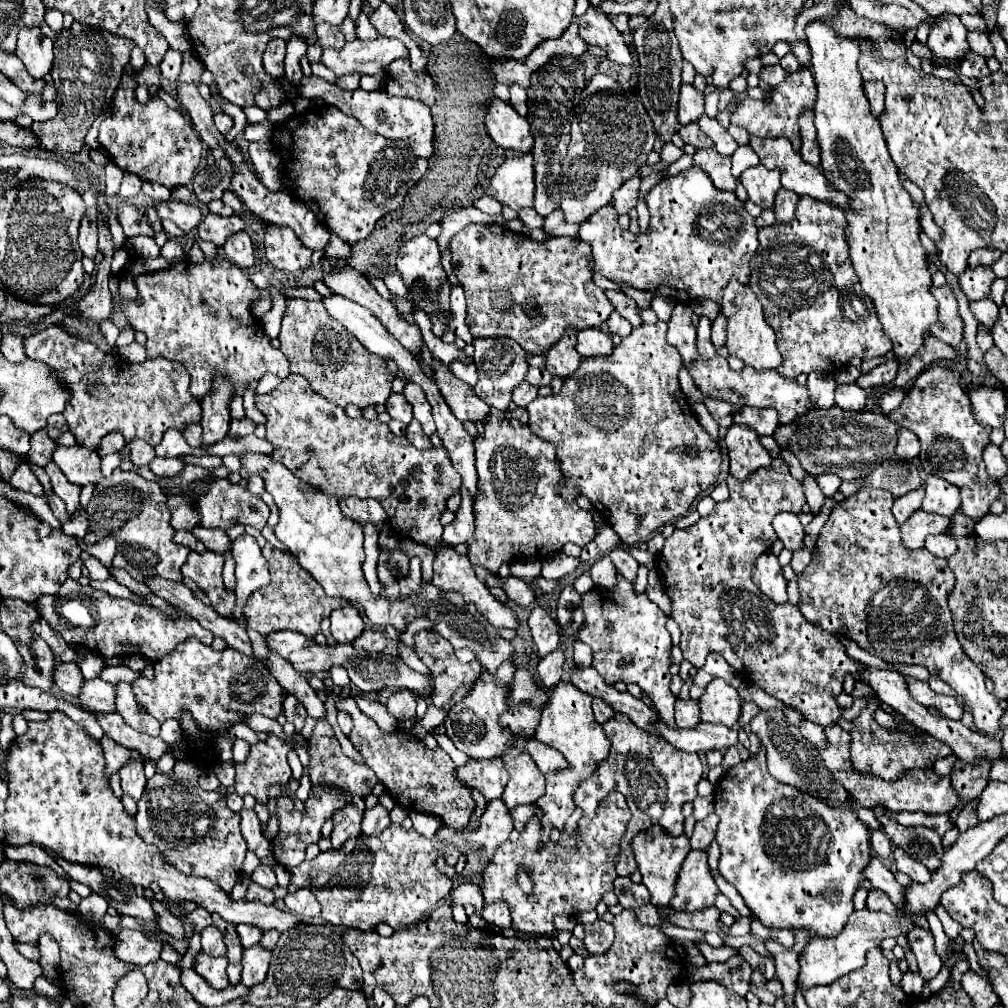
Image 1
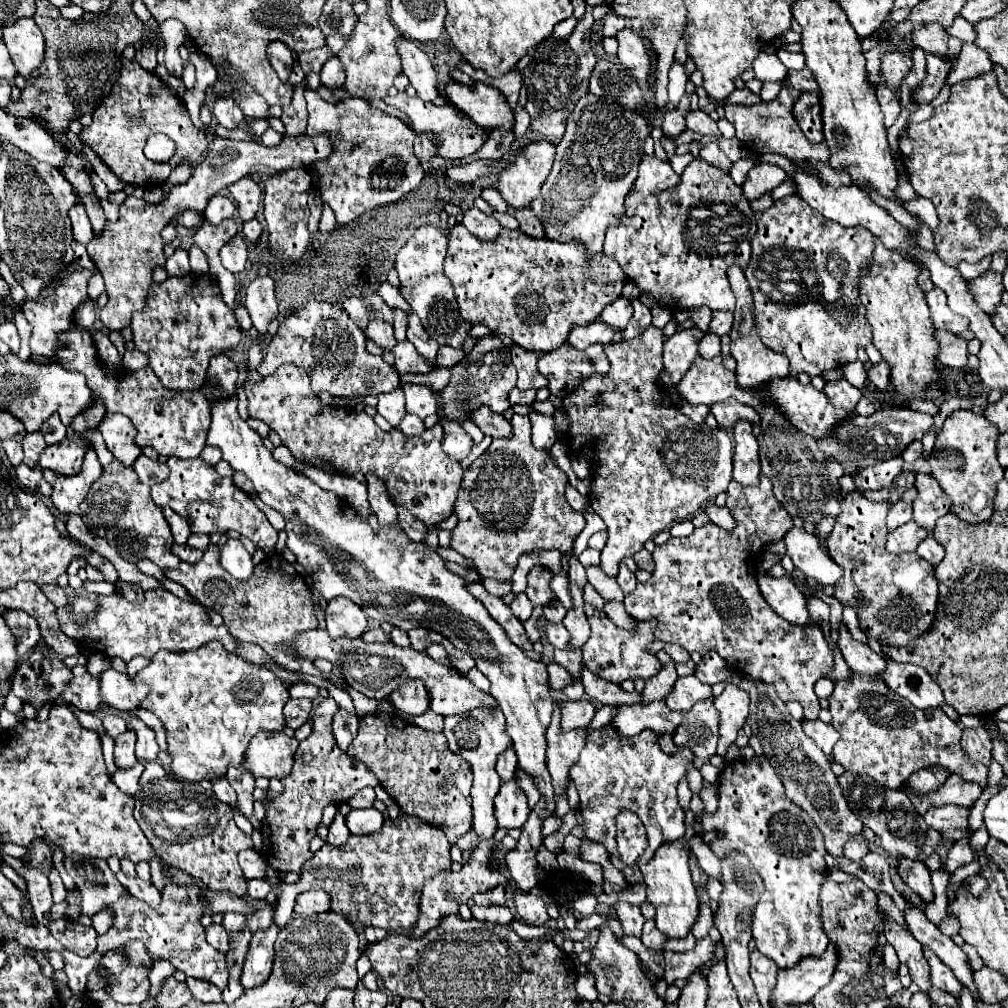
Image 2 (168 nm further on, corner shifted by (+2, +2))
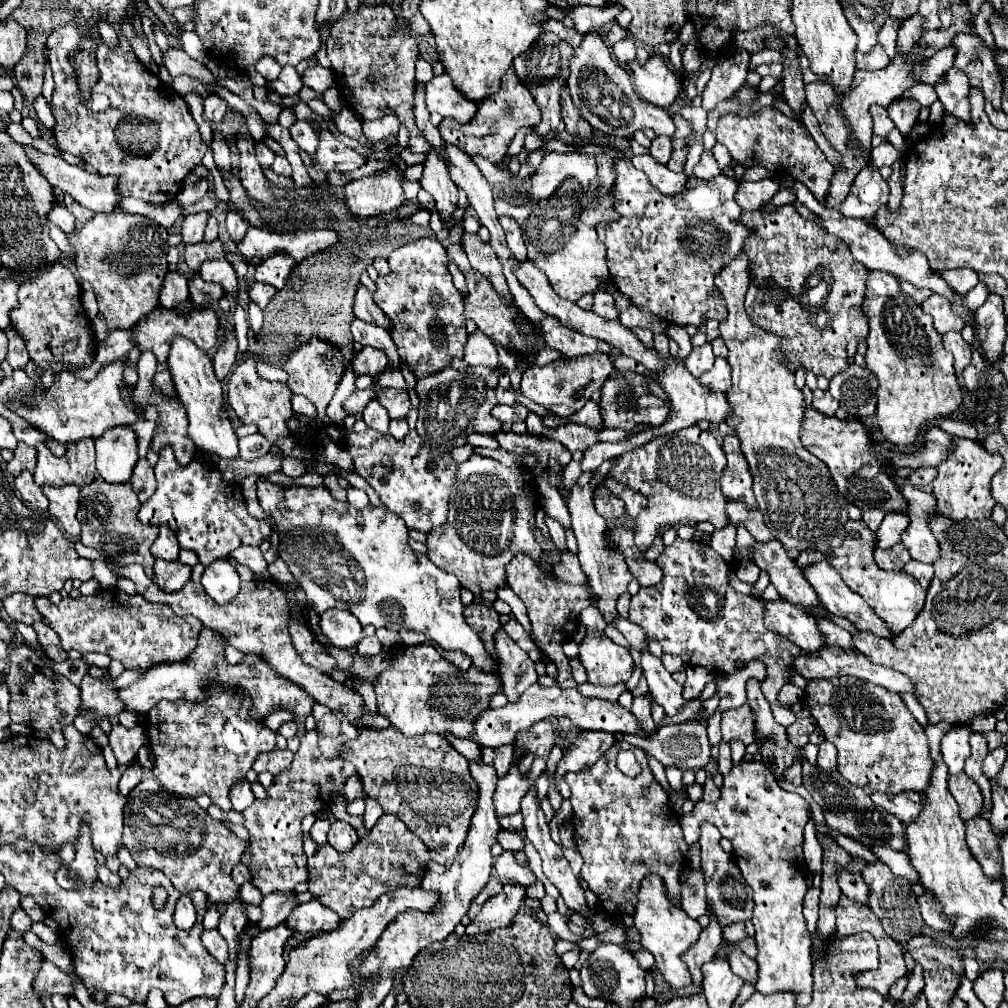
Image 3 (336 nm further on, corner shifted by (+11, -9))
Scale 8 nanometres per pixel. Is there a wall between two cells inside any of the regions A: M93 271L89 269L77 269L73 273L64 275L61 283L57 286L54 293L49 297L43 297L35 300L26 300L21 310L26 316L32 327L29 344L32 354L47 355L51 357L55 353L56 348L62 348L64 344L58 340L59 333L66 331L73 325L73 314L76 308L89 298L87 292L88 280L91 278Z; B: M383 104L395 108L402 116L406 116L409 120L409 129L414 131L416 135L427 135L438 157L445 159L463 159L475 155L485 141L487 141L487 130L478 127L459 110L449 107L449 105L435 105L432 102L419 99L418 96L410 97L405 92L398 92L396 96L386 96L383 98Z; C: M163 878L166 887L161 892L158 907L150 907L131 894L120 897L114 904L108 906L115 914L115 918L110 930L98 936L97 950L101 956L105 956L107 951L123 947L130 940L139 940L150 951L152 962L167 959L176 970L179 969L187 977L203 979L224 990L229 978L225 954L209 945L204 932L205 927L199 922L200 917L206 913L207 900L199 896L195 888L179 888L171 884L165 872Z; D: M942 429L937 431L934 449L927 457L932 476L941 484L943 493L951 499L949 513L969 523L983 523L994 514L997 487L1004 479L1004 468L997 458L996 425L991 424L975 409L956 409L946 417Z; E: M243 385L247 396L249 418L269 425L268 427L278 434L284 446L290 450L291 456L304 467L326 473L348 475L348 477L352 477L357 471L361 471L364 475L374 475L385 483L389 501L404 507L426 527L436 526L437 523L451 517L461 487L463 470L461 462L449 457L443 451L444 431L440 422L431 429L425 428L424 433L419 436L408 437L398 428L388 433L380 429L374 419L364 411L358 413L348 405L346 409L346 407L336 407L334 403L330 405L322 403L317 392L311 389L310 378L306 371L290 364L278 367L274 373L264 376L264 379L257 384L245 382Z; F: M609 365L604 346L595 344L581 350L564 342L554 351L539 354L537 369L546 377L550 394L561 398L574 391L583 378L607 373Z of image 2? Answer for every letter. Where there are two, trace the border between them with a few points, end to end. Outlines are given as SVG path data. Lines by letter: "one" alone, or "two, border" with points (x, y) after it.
A: one
B: one
C: one
D: one
E: one
F: one

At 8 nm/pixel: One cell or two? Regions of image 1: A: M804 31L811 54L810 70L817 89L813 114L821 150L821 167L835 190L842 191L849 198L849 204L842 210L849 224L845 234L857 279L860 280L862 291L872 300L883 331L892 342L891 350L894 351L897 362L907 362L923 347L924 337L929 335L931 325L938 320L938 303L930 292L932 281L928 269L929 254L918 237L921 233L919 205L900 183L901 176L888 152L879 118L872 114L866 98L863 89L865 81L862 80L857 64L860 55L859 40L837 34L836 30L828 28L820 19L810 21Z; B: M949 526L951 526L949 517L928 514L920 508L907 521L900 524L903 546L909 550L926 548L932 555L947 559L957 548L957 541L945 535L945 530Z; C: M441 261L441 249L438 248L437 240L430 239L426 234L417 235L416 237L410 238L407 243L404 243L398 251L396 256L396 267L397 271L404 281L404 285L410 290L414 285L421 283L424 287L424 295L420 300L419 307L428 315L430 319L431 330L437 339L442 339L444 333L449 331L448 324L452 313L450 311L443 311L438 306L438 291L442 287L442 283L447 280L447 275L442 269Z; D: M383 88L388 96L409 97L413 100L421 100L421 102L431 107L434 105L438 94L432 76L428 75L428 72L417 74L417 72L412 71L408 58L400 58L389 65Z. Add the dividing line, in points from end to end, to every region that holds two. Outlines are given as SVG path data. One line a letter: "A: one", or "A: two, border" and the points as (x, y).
A: one
B: two, border (944, 532), (931, 534), (924, 541), (925, 547)
C: one
D: one

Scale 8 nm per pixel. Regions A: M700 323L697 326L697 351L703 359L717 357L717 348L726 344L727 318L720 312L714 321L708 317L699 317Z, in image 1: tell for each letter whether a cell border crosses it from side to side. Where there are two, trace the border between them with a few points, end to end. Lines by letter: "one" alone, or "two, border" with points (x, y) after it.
A: two, border (712, 321), (710, 324), (710, 339), (717, 347)

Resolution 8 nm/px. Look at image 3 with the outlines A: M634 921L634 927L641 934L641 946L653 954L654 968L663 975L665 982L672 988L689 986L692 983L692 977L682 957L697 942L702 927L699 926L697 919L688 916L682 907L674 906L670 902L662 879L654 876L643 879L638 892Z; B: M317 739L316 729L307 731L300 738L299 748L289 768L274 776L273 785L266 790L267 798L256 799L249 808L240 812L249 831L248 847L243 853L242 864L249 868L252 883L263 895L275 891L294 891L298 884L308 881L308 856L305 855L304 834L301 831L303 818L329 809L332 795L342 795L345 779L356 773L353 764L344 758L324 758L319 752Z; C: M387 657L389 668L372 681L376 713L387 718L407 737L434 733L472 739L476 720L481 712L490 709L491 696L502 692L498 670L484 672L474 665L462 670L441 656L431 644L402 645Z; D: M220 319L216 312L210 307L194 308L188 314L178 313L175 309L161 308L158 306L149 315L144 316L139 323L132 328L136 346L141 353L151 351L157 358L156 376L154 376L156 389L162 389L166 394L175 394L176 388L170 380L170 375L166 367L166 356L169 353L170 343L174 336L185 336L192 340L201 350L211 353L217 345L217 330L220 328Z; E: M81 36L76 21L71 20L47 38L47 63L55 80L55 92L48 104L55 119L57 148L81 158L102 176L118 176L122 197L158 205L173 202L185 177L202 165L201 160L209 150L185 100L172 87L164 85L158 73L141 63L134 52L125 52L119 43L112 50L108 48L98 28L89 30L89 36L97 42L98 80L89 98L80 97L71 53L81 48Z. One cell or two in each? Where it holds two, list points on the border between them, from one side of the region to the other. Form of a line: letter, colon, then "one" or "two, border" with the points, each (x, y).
A: one
B: one
C: one
D: one
E: one

